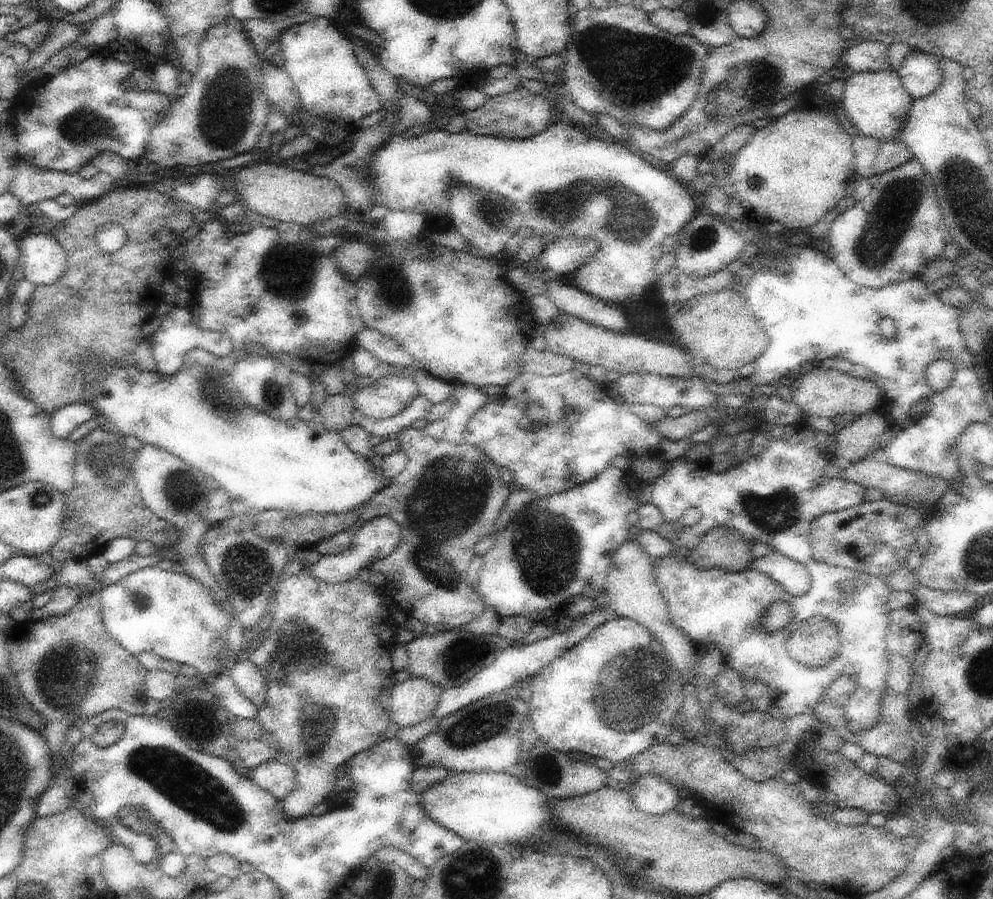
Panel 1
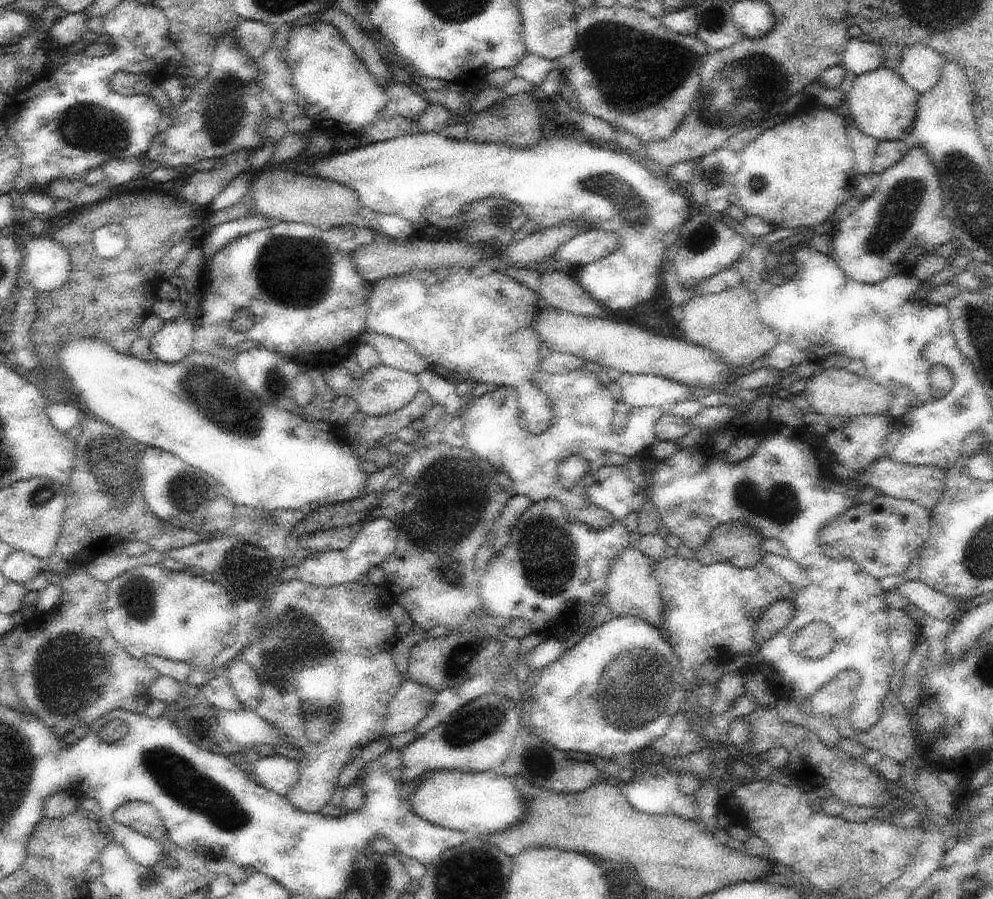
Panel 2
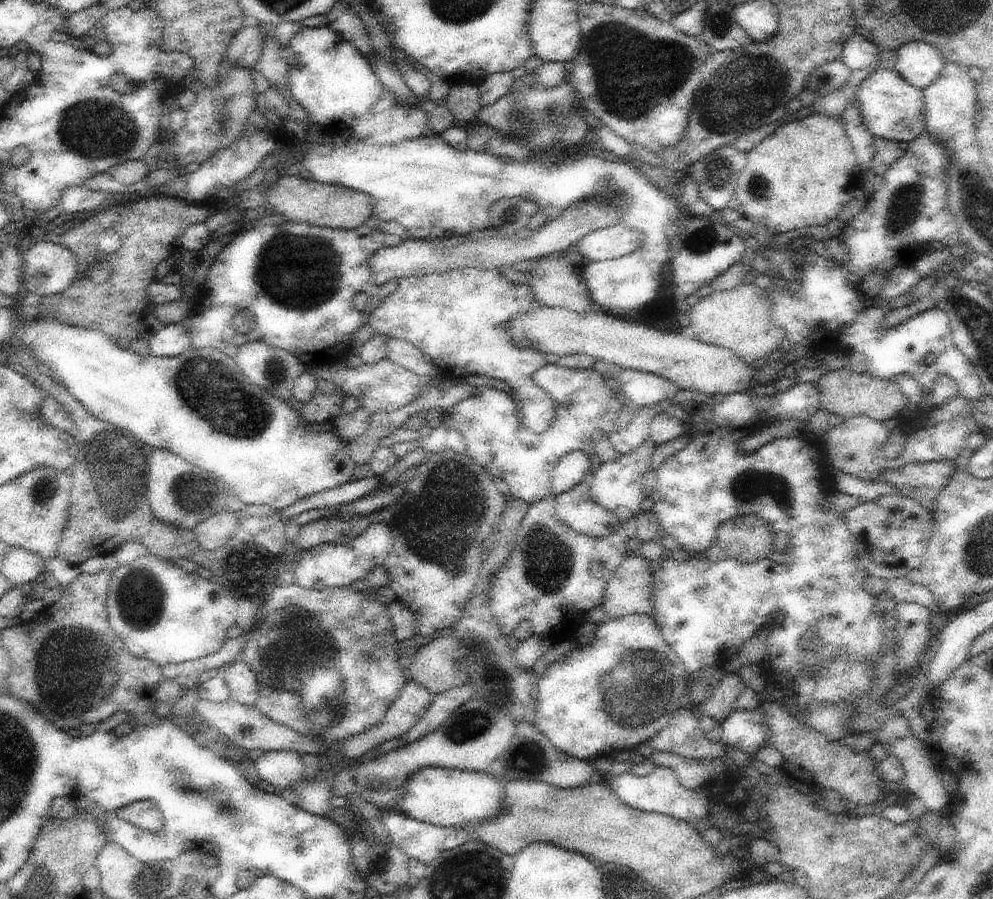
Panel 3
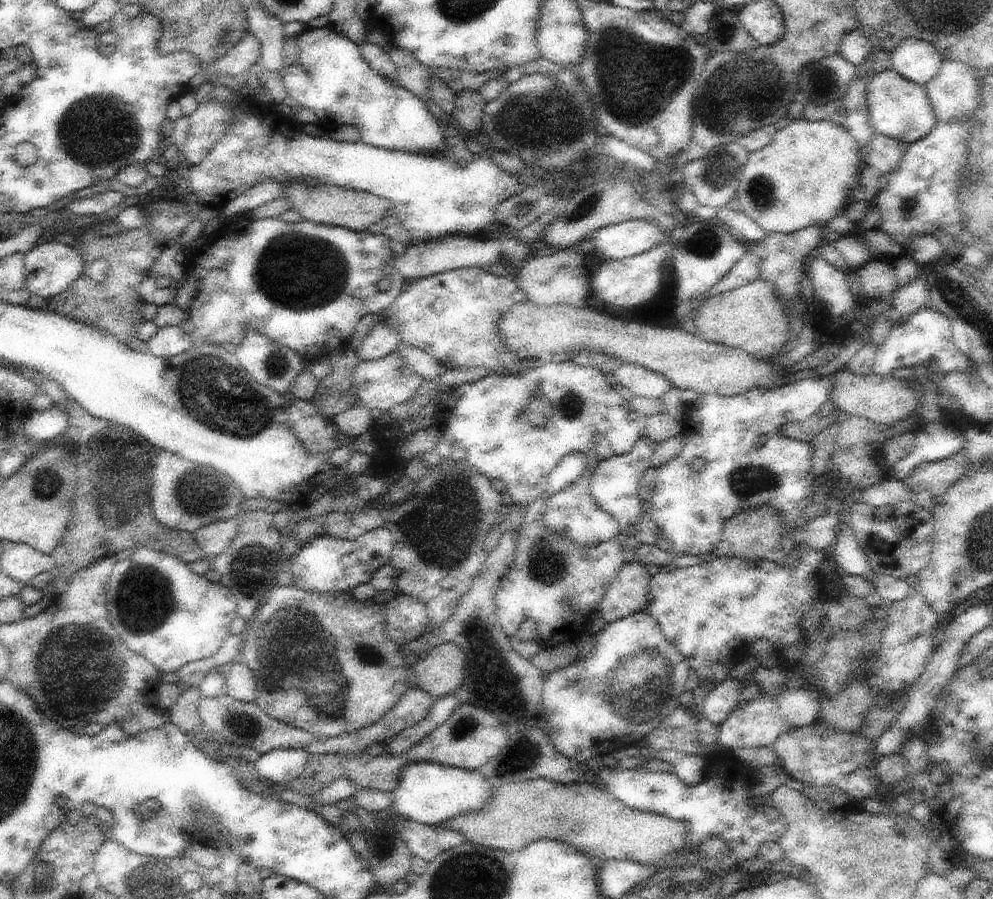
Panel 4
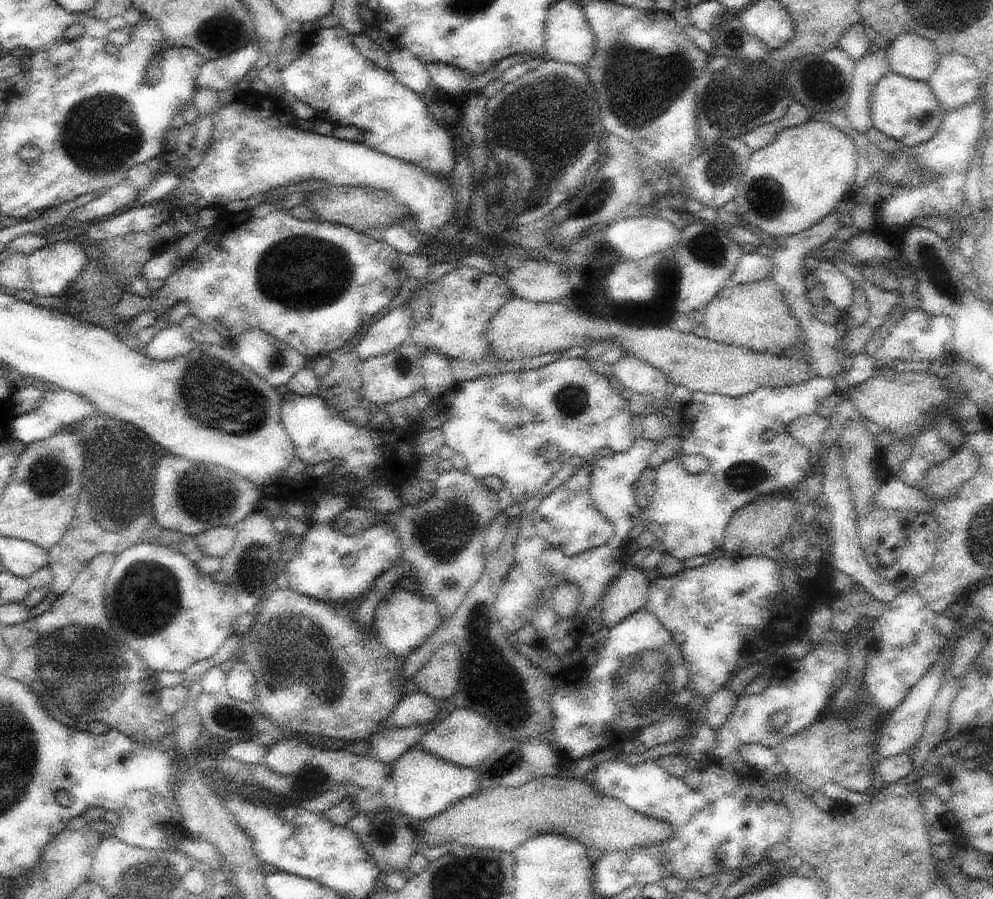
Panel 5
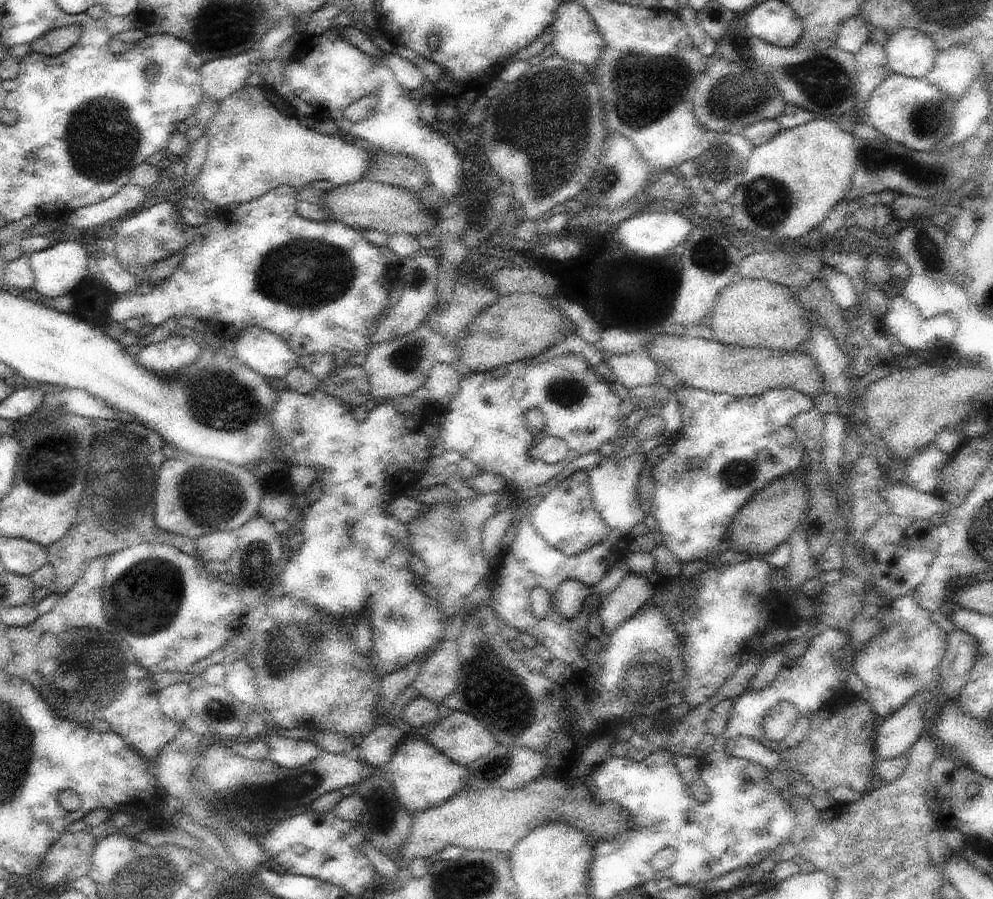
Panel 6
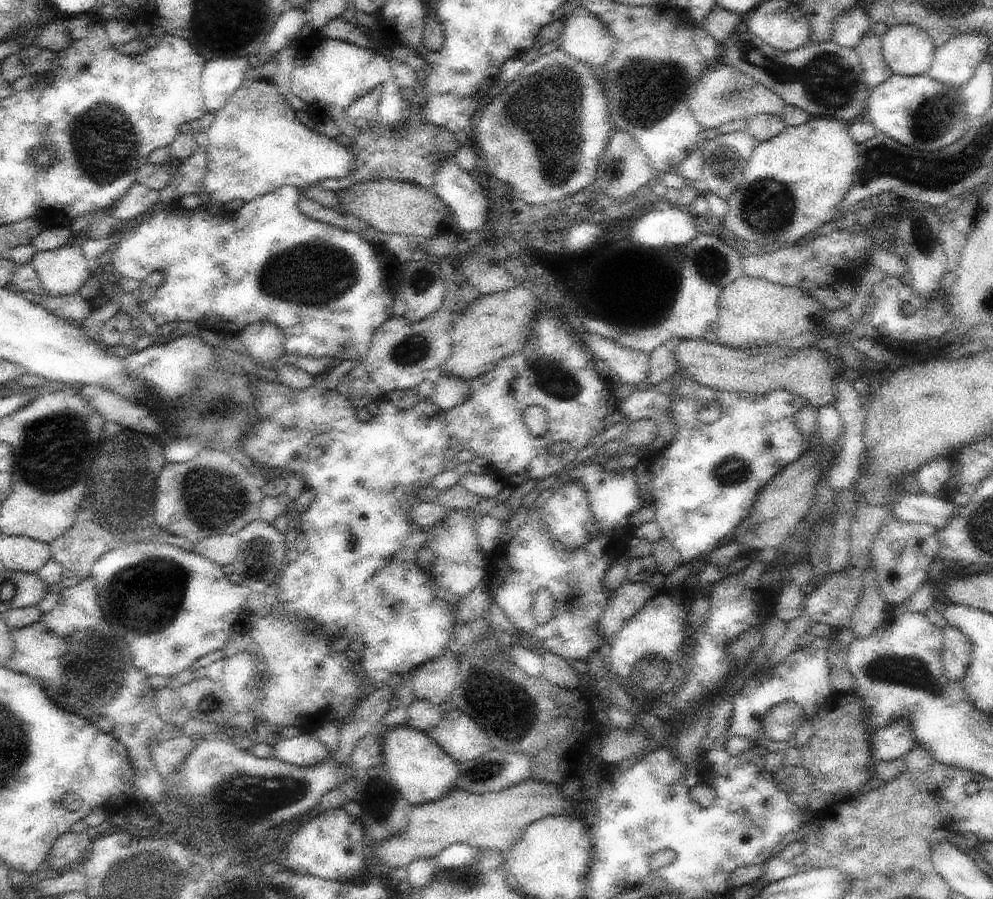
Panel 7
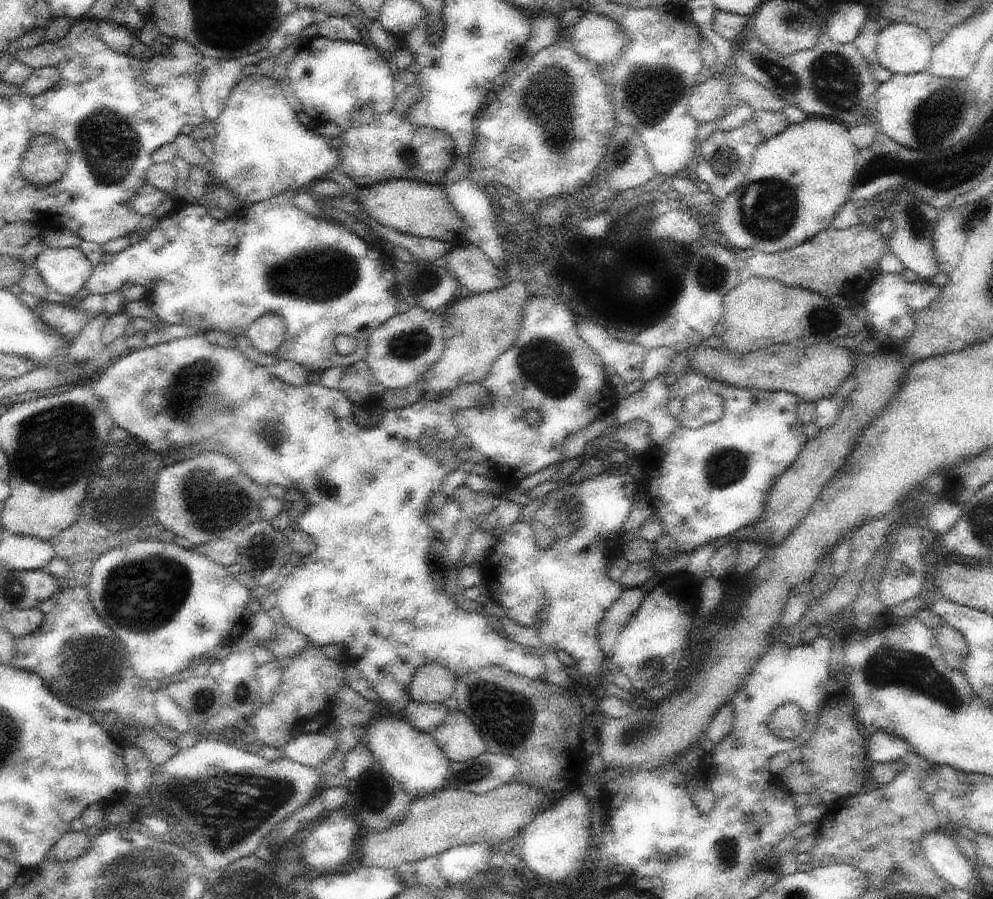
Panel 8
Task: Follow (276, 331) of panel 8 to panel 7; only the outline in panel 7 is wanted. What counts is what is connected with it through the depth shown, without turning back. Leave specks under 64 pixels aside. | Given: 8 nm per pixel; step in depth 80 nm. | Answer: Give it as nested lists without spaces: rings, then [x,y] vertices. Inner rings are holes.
[[[258,321],[249,324],[239,336],[244,352],[256,364],[275,368],[276,360],[285,355],[285,334],[275,322]]]

